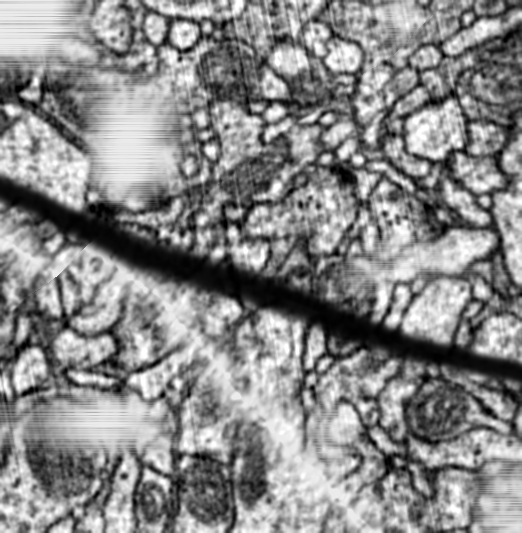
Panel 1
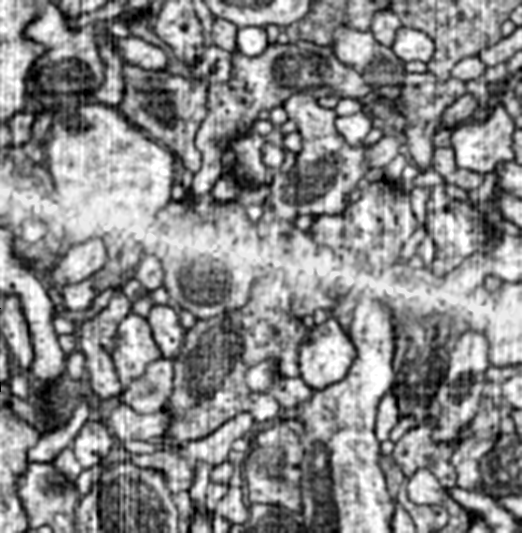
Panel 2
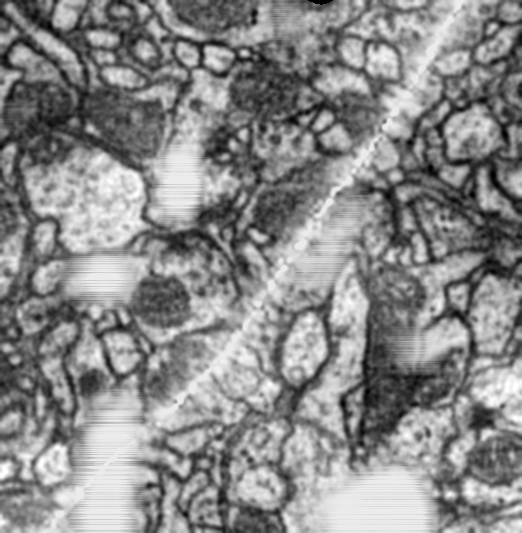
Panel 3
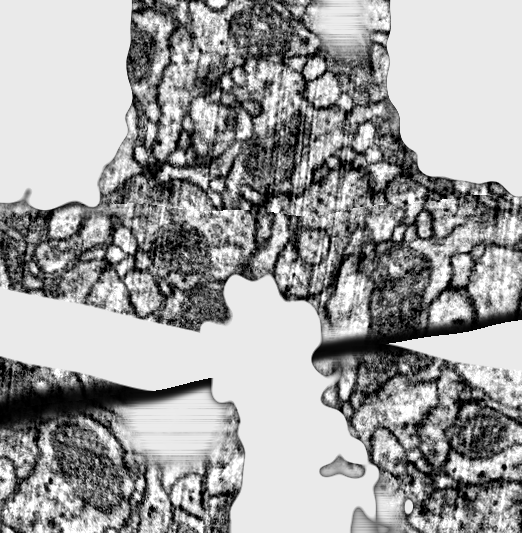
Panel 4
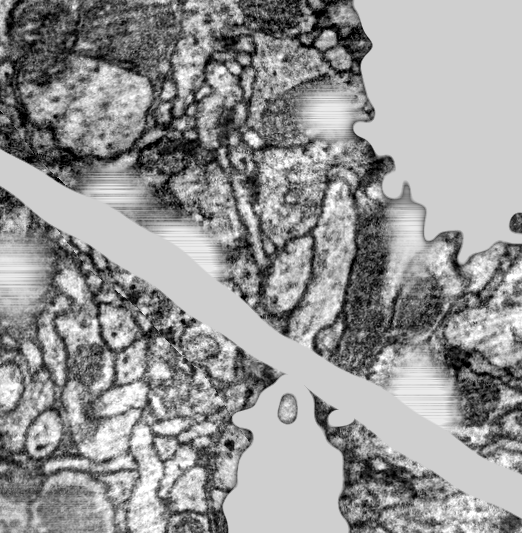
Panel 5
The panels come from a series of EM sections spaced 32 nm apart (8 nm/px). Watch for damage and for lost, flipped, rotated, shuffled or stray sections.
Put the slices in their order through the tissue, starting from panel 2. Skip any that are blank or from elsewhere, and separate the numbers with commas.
2, 1, 4, 3, 5

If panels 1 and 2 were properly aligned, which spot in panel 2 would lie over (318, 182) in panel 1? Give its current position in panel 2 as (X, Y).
(374, 196)

